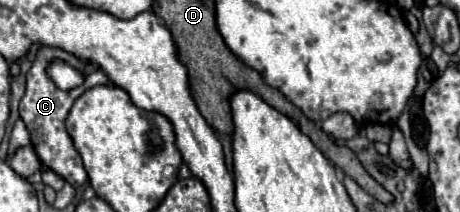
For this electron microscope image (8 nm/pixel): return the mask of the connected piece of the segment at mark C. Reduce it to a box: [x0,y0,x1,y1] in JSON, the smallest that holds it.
[20,47,108,187]

